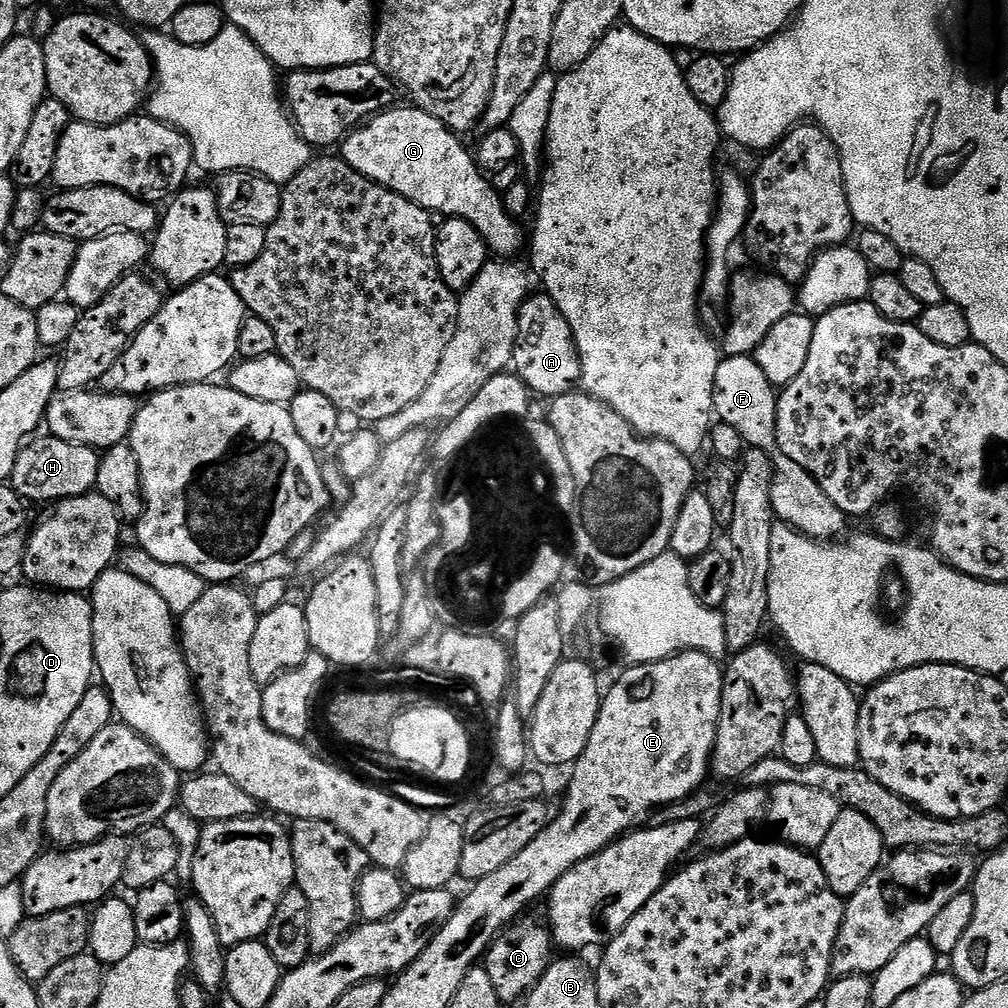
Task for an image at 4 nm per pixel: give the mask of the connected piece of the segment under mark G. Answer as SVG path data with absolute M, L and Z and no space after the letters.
M393 106L387 112L379 112L363 126L353 128L339 145L338 152L343 160L358 174L370 178L376 184L394 190L394 194L402 194L410 202L422 206L428 212L440 218L468 220L478 234L488 244L489 253L496 258L516 258L526 248L526 228L519 219L511 216L504 205L504 197L492 187L492 181L480 171L480 165L471 151L464 149L459 135L444 125L434 114L424 112L415 106L400 108Z

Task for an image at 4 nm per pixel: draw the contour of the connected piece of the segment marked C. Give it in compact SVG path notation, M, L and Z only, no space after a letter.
M521 918L508 925L492 947L488 949L482 967L490 974L490 982L494 982L494 990L498 990L501 1005L515 1005L527 995L539 979L546 974L550 961L554 956L554 941L551 931L543 923Z

